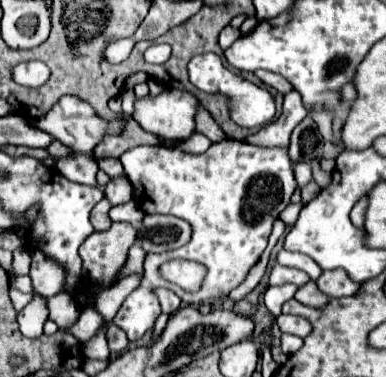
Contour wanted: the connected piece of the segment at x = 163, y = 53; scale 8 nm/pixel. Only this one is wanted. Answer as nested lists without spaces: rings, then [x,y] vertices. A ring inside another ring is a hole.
[[[159,44],[149,47],[144,53],[144,59],[150,64],[162,64],[171,56],[171,47],[167,44]]]

